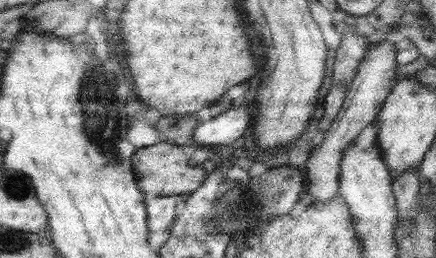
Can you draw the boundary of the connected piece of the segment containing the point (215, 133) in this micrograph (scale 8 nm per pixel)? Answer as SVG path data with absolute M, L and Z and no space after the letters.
M247 107L230 109L223 114L197 125L194 141L201 146L231 145L249 129L251 117Z

